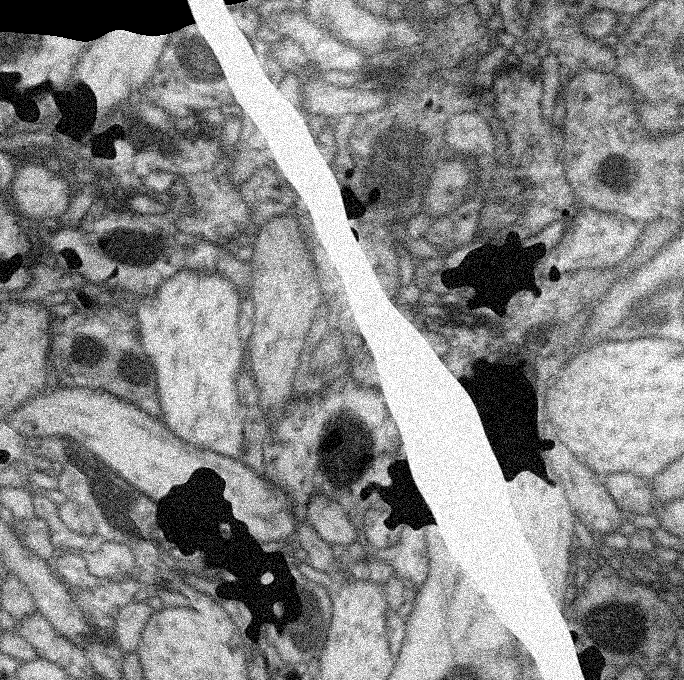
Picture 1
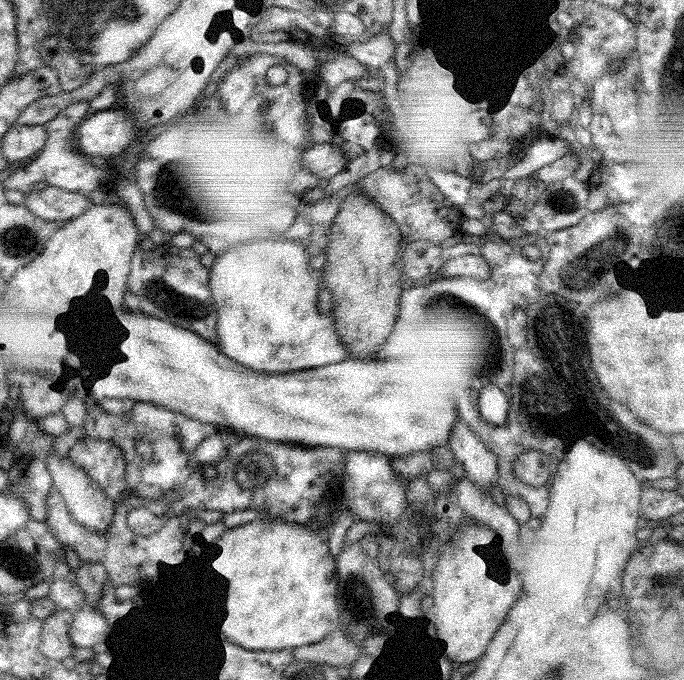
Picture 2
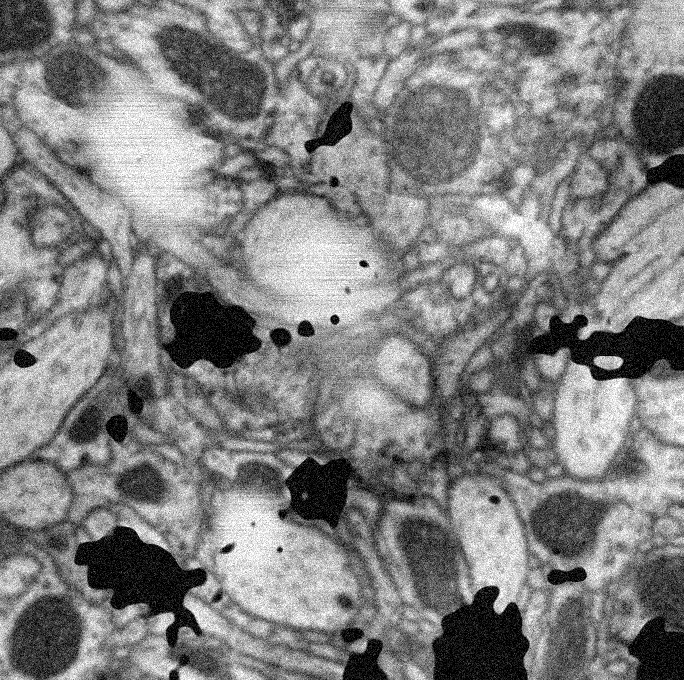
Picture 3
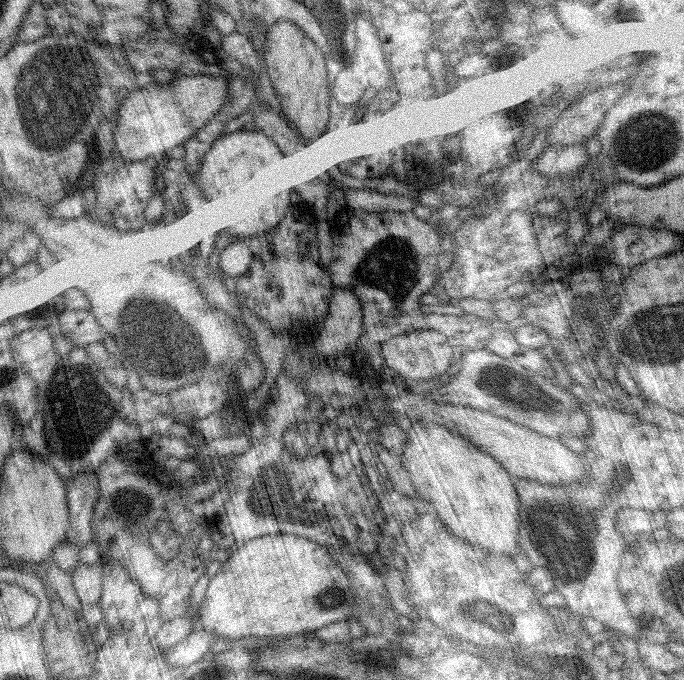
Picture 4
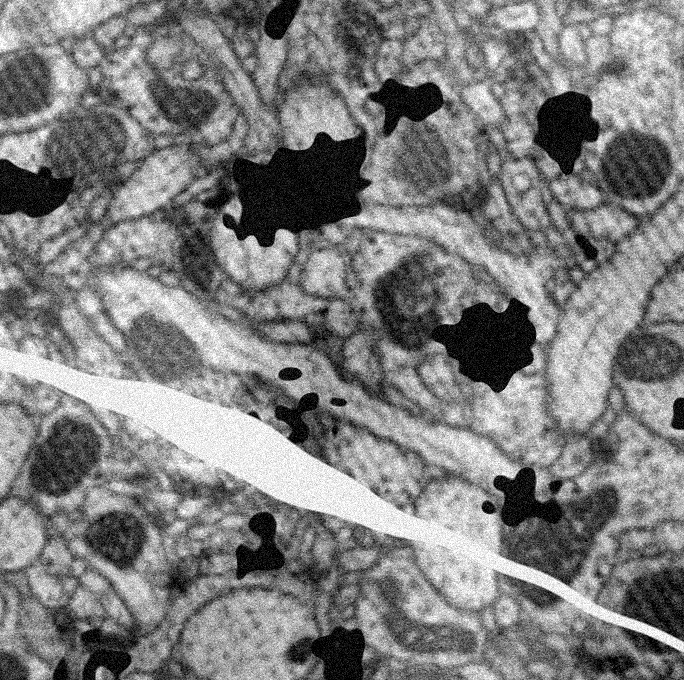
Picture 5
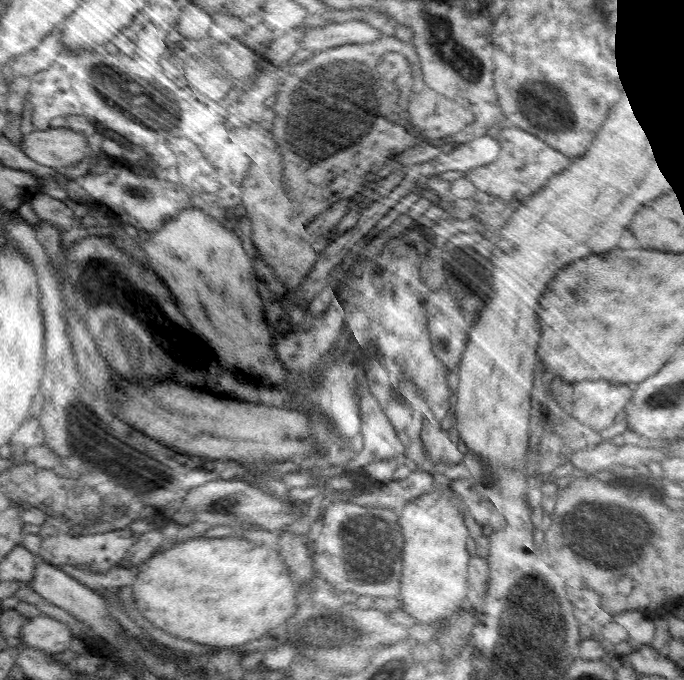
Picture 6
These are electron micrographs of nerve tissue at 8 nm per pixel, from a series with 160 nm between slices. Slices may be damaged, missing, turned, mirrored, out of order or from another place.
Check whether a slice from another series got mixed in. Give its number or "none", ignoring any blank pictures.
none

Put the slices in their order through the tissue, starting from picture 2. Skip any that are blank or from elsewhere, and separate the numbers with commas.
2, 1, 6, 3, 5, 4

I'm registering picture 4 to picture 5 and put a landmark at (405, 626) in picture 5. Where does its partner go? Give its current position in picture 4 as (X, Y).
(434, 588)

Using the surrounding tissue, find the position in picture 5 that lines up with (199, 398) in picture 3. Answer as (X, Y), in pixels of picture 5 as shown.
(169, 459)

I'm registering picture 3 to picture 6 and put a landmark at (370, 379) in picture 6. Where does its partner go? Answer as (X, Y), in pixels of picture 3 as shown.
(435, 362)

